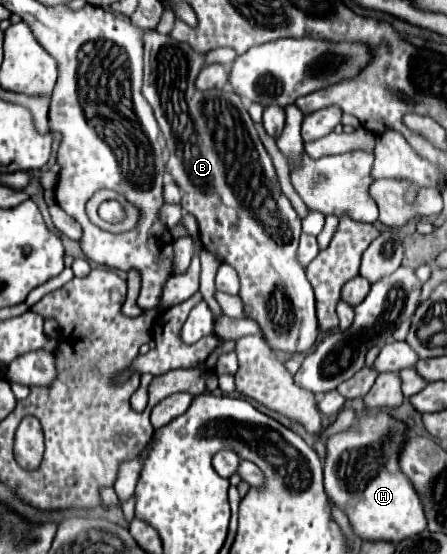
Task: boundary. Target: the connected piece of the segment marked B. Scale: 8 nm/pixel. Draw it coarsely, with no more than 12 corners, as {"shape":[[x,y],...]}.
{"shape":[[144,32],[142,94],[200,240],[272,350],[308,352],[300,218],[206,54]]}

